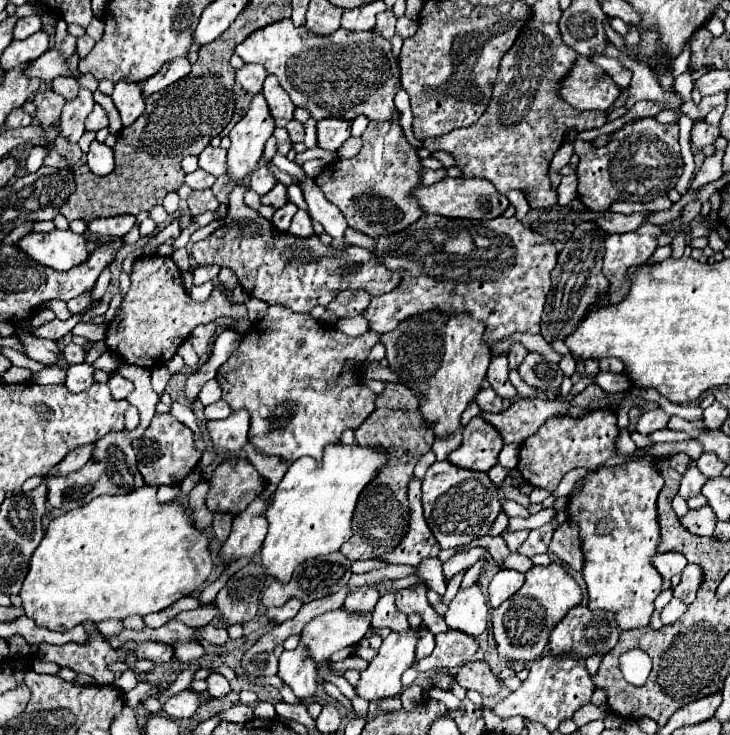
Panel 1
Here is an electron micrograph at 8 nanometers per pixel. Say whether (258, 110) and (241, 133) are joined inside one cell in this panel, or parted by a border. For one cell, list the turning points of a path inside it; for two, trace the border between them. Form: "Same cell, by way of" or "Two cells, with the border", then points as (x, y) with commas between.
Same cell, by way of (253, 124)

